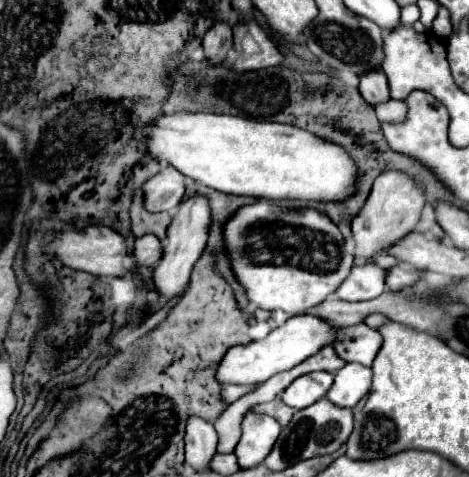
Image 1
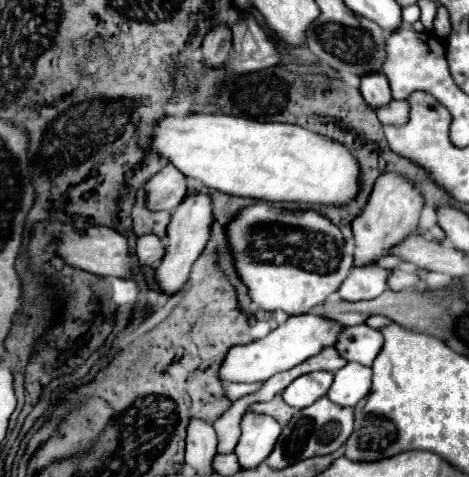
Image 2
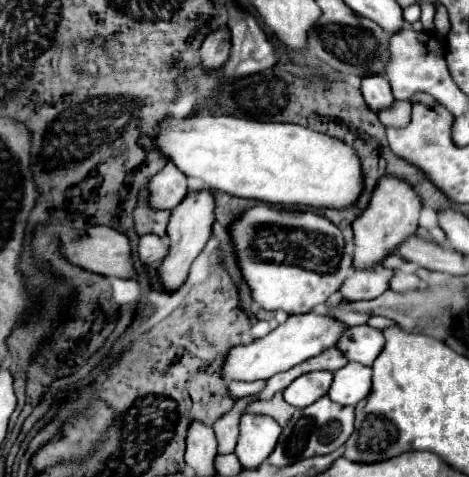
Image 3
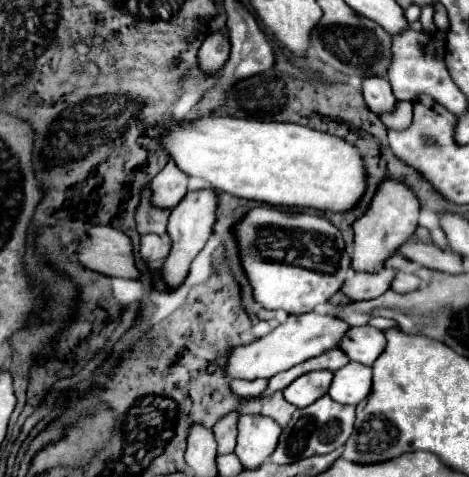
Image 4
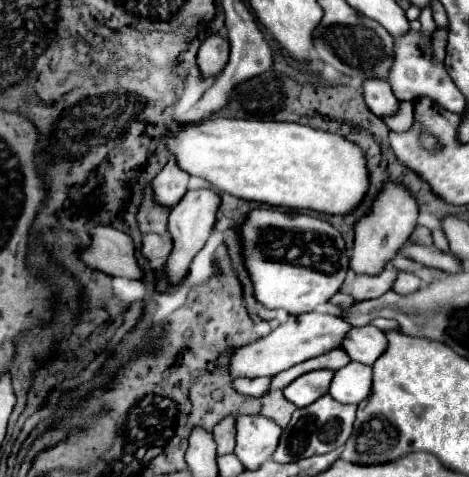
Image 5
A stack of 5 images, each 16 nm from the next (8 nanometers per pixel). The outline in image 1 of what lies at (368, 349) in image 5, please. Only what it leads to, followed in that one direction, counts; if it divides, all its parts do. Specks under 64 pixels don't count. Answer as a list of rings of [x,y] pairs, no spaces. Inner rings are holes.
[[[366,324],[340,328],[334,342],[334,350],[338,352],[340,358],[344,358],[346,362],[358,362],[364,366],[370,366],[374,362],[380,348],[382,348],[380,332],[368,328]]]

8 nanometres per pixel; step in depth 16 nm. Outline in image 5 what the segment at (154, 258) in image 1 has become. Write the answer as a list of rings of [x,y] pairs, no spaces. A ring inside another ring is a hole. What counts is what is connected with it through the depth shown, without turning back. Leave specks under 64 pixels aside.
[[[144,234],[142,238],[142,254],[150,260],[168,256],[172,252],[172,238],[164,238],[160,234]]]

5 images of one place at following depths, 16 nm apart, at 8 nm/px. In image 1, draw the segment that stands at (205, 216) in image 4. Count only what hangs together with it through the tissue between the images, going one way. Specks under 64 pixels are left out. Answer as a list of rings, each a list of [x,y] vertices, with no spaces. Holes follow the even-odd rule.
[[[202,194],[190,196],[186,202],[182,202],[178,206],[178,212],[172,218],[172,224],[168,226],[168,236],[166,236],[166,242],[164,242],[164,256],[162,256],[160,264],[154,268],[154,284],[158,286],[160,296],[174,298],[184,290],[184,286],[190,280],[192,266],[194,266],[194,262],[198,260],[198,256],[202,254],[202,250],[208,242],[210,224],[212,224],[210,200],[206,196],[202,196]]]

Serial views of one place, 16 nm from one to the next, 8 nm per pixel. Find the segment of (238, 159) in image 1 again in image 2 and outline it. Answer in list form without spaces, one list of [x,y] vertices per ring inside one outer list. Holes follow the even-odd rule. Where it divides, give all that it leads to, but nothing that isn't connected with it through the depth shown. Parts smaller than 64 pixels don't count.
[[[188,114],[188,116],[166,116],[166,120],[162,120],[156,126],[154,138],[152,138],[152,150],[160,154],[162,160],[172,162],[182,174],[186,174],[188,178],[198,178],[204,182],[204,186],[212,188],[212,190],[222,190],[226,194],[232,196],[244,196],[244,198],[256,198],[256,200],[266,200],[266,202],[302,202],[302,204],[316,204],[316,206],[344,206],[350,204],[360,190],[360,166],[358,166],[358,158],[354,156],[354,152],[338,142],[332,140],[324,134],[316,134],[308,128],[296,126],[296,124],[276,124],[276,122],[256,122],[256,120],[248,120],[248,118],[236,118],[236,116],[216,116],[216,114]]]

